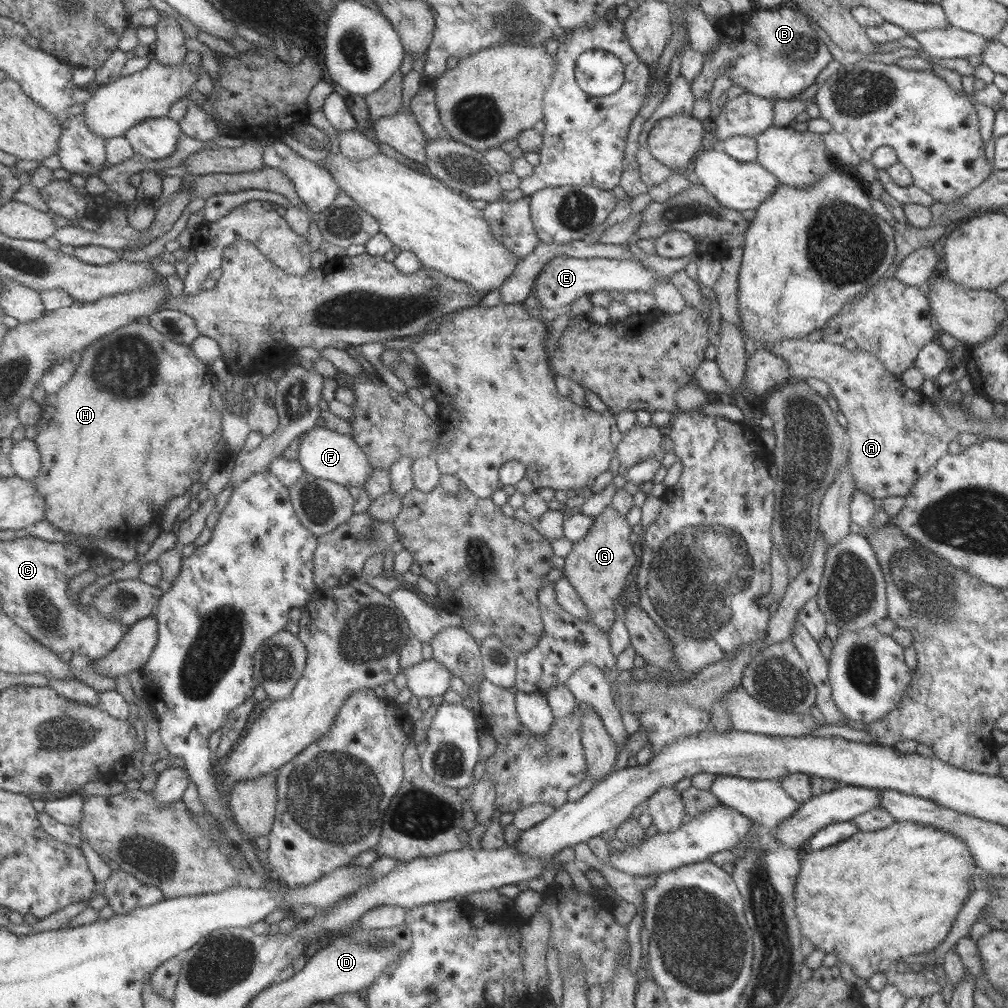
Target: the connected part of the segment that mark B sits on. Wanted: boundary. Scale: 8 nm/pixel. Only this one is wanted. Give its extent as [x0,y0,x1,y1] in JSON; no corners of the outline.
[690,6,831,100]

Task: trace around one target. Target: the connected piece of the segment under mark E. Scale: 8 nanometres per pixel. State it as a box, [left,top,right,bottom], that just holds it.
[535,256,668,311]

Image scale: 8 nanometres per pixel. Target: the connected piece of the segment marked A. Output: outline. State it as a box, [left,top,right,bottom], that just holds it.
[765,338,958,501]

